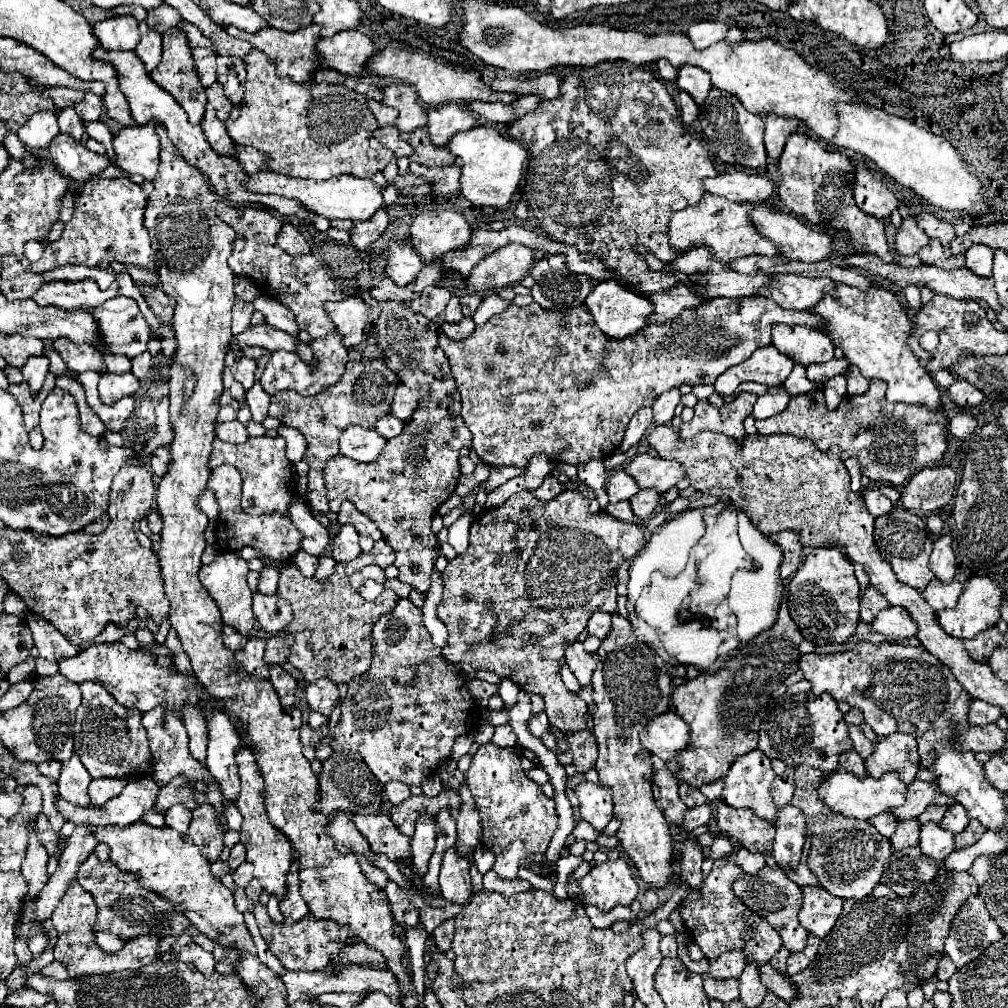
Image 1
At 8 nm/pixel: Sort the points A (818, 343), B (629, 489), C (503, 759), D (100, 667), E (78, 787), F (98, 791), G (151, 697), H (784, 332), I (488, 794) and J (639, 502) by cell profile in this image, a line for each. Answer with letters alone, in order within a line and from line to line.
A H
B
C I
D G
E
F
J

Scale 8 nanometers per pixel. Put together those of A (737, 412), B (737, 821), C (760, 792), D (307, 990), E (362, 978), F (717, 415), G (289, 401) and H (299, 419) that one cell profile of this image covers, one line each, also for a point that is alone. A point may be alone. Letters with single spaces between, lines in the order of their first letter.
A F
B
C
D E
G H

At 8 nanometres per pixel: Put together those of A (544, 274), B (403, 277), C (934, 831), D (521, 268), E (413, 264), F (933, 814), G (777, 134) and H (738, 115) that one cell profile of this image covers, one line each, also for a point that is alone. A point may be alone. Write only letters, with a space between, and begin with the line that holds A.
A
B E
C
D
F
G
H

